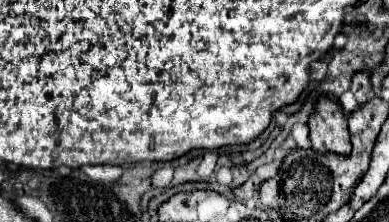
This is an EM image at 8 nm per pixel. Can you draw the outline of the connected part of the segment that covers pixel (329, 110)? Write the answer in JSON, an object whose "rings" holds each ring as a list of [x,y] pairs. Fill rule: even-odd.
{"rings":[[[323,96],[315,104],[315,112],[309,116],[309,134],[311,134],[311,146],[319,152],[335,152],[335,154],[347,154],[351,152],[349,142],[349,128],[343,108]]]}

